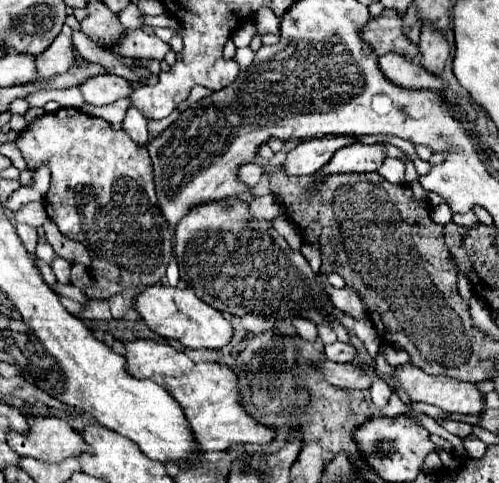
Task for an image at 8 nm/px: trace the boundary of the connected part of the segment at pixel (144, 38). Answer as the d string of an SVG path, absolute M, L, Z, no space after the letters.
M125 30L121 42L113 48L105 48L119 58L141 58L141 60L159 60L162 70L169 70L170 66L163 56L171 50L167 42L157 38L155 34L145 34L143 30Z

